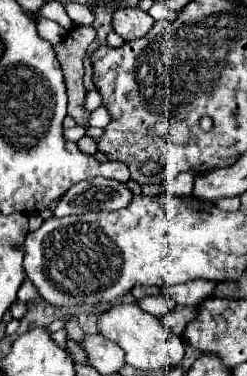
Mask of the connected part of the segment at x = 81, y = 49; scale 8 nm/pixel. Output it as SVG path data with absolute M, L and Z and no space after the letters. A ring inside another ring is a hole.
M76 26L64 36L60 44L54 46L54 52L64 72L66 90L68 90L68 114L76 120L76 124L84 128L90 128L88 126L90 112L84 108L84 102L86 102L84 56L94 40L96 40L96 28Z

